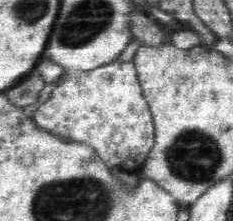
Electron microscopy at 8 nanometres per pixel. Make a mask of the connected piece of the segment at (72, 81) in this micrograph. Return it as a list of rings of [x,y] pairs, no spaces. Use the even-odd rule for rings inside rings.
[[[132,60],[105,64],[104,67],[89,72],[69,69],[63,77],[62,82],[52,90],[49,98],[39,106],[35,106],[32,114],[34,126],[49,131],[49,134],[66,142],[85,143],[85,146],[91,148],[95,156],[109,168],[121,167],[130,173],[137,172],[155,144],[156,129],[152,111],[142,93],[136,62]]]

